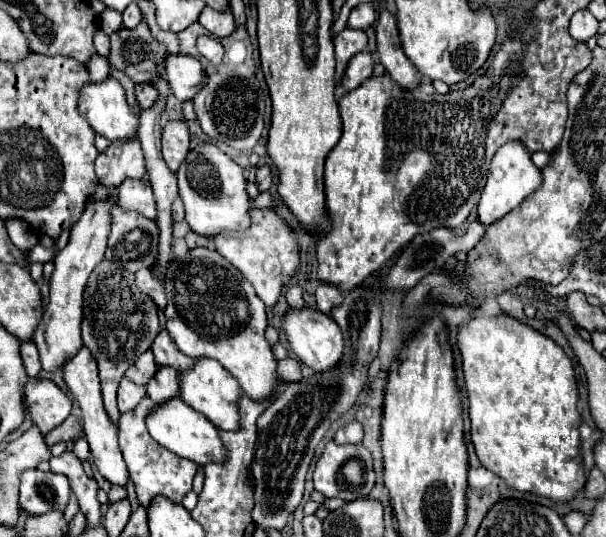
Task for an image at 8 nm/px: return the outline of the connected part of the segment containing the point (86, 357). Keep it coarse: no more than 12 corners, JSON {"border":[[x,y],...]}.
{"border":[[86,345],[62,375],[80,405],[92,463],[126,485],[118,429],[104,413],[98,363]]}

